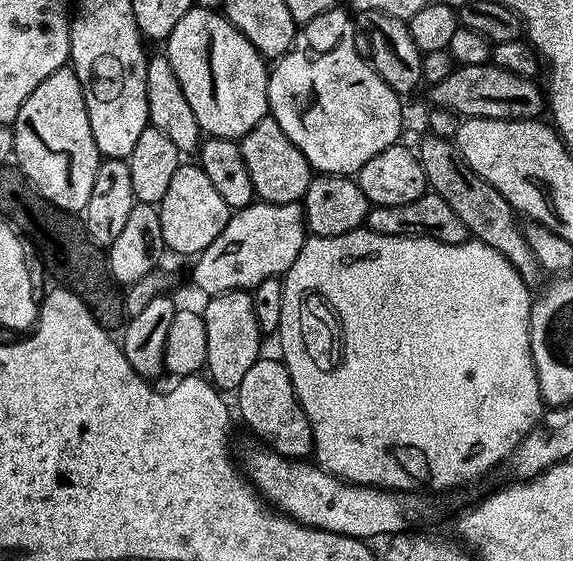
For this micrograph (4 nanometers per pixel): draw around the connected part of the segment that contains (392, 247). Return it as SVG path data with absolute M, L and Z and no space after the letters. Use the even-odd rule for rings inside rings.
M367 227L352 229L349 233L335 235L334 237L314 237L306 236L305 245L301 248L301 254L295 259L295 263L283 275L284 284L284 320L283 334L285 333L285 353L283 360L289 373L293 376L293 390L297 396L297 402L303 407L307 419L311 423L313 432L313 453L316 464L328 473L333 473L341 480L354 485L372 483L380 488L390 491L417 491L424 487L429 489L457 489L460 485L465 485L468 481L473 481L476 477L484 475L488 469L493 469L497 464L504 462L512 453L514 447L521 442L530 431L535 428L537 422L543 416L543 402L539 391L539 379L537 378L537 368L533 366L533 356L531 355L531 339L529 338L529 310L531 308L531 290L521 282L521 277L517 273L517 268L510 263L495 247L487 247L487 243L470 239L452 245L437 241L434 237L422 237L420 235L379 235ZM305 293L321 293L321 301L313 301L313 309L297 309L296 303L305 303ZM329 301L335 301L337 309L329 309ZM337 317L345 317L345 349L337 349Z

